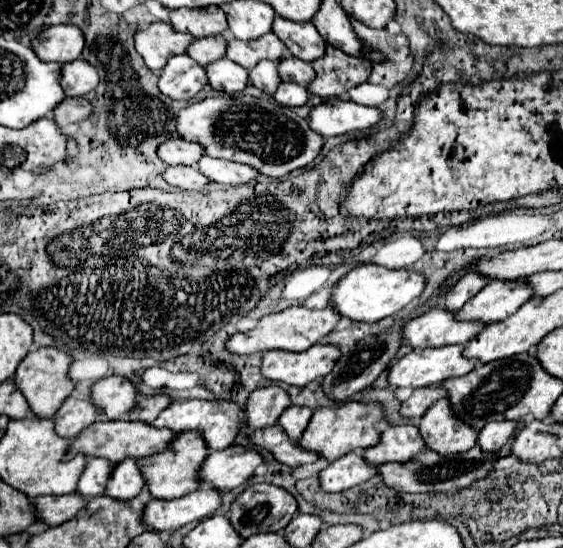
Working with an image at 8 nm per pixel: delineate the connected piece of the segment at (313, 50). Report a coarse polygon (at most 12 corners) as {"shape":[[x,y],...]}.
{"shape":[[277,17],[273,33],[295,57],[313,61],[325,41],[311,21]]}

